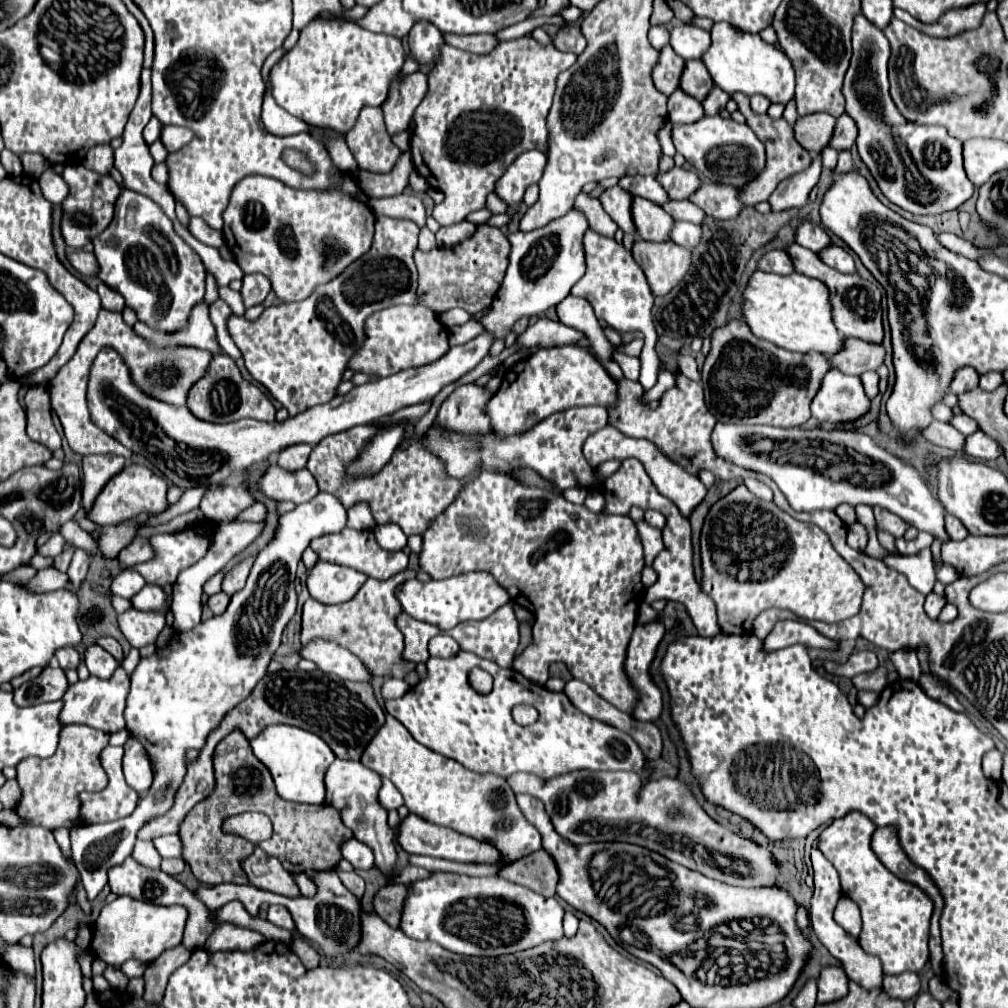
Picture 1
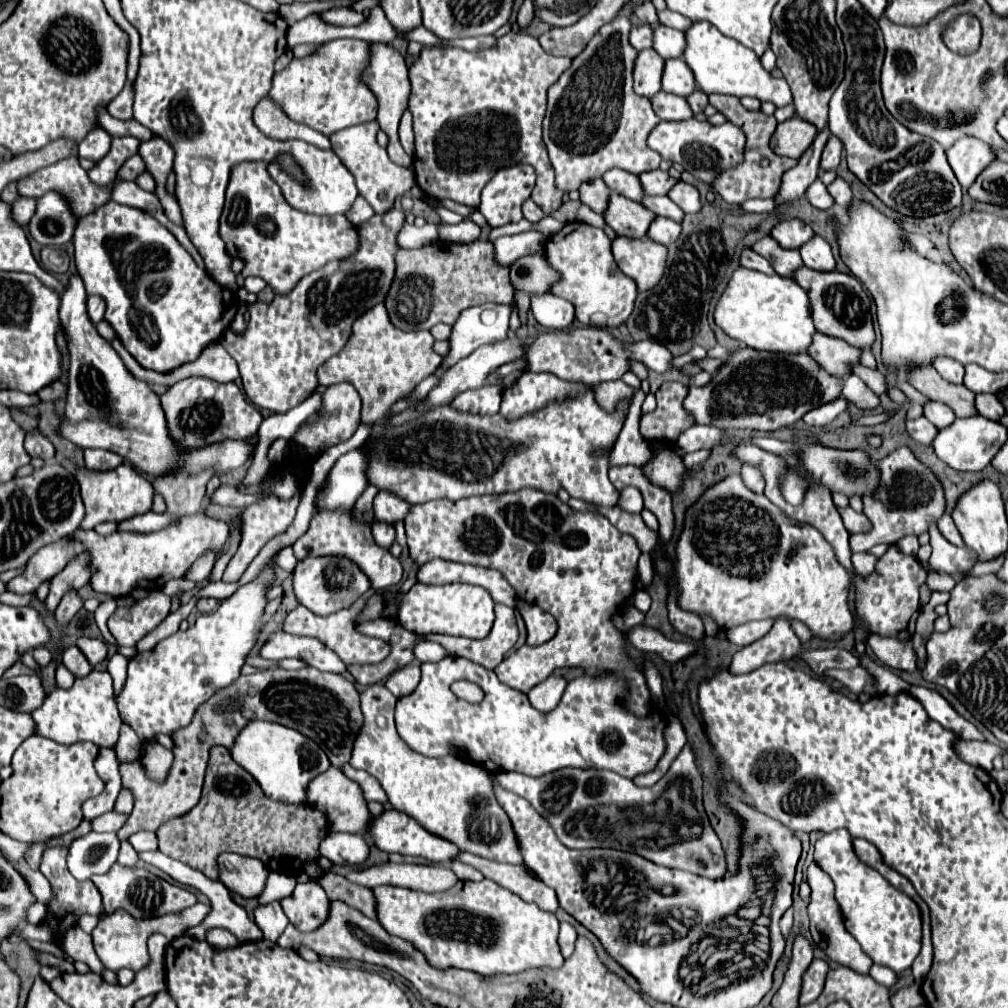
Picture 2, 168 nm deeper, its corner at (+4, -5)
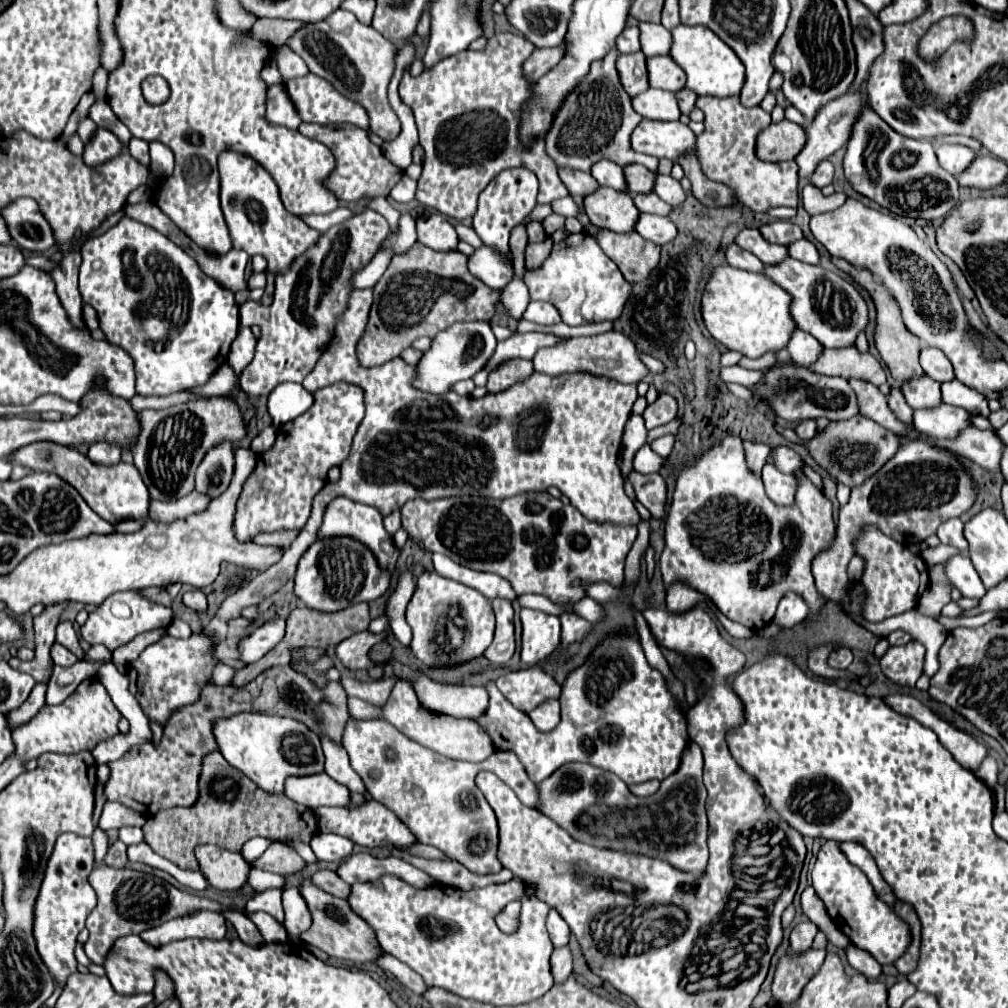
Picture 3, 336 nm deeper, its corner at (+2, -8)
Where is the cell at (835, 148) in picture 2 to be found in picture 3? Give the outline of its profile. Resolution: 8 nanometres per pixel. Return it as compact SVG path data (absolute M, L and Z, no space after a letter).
M823 160L823 162L817 166L817 170L813 172L811 184L815 184L817 188L823 188L823 186L831 184L831 182L833 182L833 172L835 172L833 164L831 164L829 160Z

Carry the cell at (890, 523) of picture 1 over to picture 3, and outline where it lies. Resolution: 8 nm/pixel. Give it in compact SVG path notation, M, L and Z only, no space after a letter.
M905 442L897 454L877 474L873 474L873 478L851 488L851 498L839 512L833 546L813 560L817 590L827 600L841 602L845 588L850 584L847 566L855 554L855 540L865 526L875 526L895 542L909 546L935 534L941 522L961 516L973 502L975 486L953 454L935 450L923 442Z

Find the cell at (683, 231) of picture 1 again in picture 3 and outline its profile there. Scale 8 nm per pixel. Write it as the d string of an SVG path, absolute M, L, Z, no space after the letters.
M653 214L639 216L637 232L643 238L647 238L659 246L673 242L673 238L677 236L677 228L673 226L673 222L667 216L653 216Z

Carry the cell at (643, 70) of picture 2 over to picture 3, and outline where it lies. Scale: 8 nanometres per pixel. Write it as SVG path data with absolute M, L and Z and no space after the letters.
M641 52L621 54L617 58L617 70L621 76L621 84L629 96L637 96L649 90L649 74L645 70L647 56Z

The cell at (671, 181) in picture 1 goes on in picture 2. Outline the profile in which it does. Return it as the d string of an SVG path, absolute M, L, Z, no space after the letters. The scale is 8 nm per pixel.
M661 169L641 173L639 181L641 181L645 195L665 195L671 189L671 183L675 183L675 179L669 177L669 173L665 173Z

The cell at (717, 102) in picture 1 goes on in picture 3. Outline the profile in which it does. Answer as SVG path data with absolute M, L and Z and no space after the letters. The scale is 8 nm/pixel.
M683 88L679 94L677 94L677 100L679 100L679 108L681 108L681 120L685 120L687 122L687 118L689 118L689 114L691 114L691 110L695 108L695 102L697 102L697 94L693 94L693 90L689 90L689 88Z

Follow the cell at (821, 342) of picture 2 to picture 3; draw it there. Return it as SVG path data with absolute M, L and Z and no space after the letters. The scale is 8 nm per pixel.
M795 330L787 344L789 358L799 366L809 366L809 362L817 362L817 354L821 354L821 350L825 350L821 342L817 342L811 334L805 334L803 330Z

